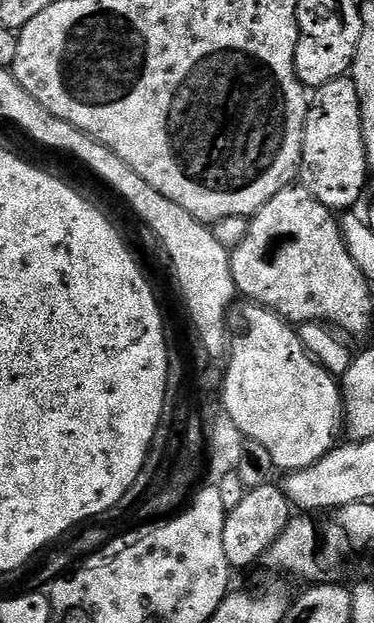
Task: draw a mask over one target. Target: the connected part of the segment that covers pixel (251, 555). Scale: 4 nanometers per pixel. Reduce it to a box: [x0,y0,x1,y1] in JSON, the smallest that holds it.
[224,483,292,570]

